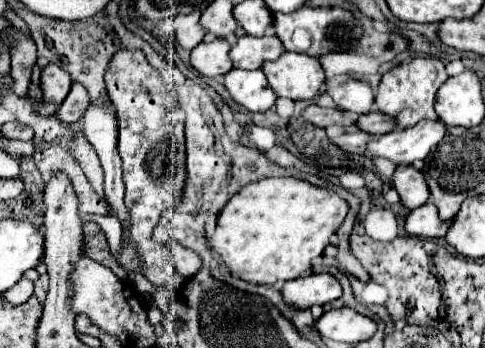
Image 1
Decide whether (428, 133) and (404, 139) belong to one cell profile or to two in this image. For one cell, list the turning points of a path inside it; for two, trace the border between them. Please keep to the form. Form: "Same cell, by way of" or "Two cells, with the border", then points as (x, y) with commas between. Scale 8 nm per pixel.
Same cell, by way of (415, 135)

